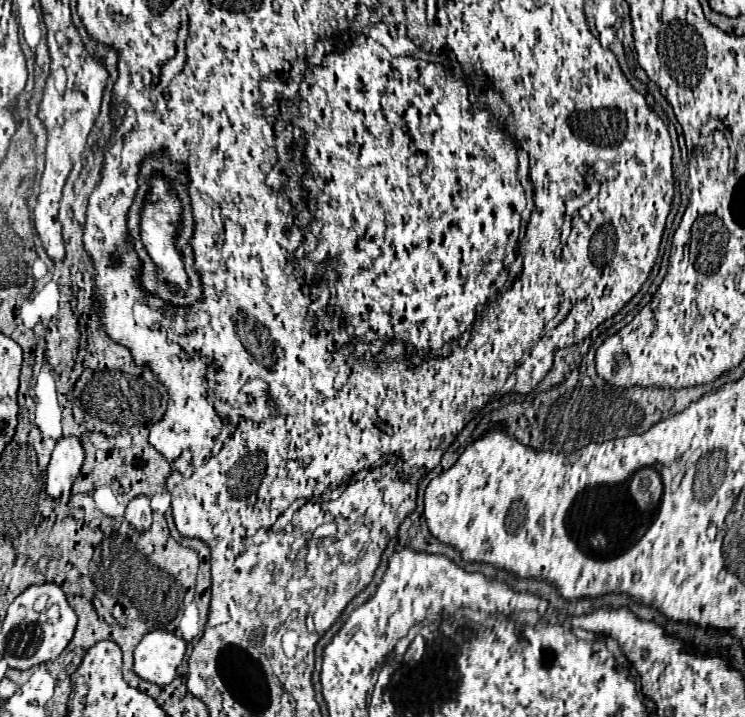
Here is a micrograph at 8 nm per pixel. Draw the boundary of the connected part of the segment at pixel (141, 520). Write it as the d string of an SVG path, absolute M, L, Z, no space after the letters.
M138 496L134 498L124 512L126 522L136 528L138 532L144 532L152 524L152 510L150 510L150 498L148 496Z

